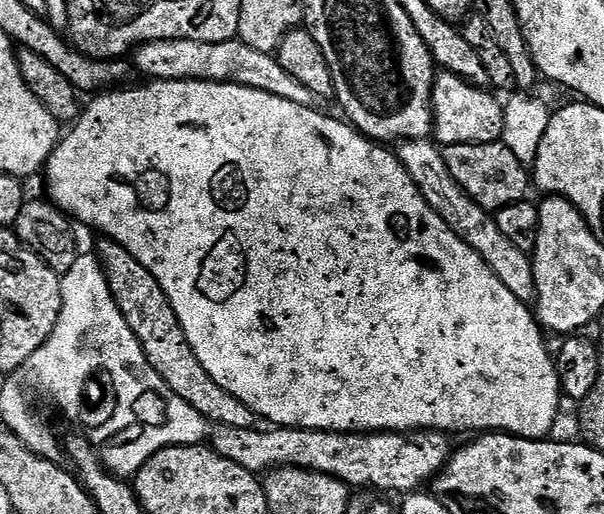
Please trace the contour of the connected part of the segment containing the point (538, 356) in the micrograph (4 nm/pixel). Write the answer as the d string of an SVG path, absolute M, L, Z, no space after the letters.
M154 81L148 84L132 87L114 87L108 91L102 91L92 98L93 101L84 106L83 112L76 121L72 122L73 133L66 132L53 149L53 154L43 166L43 173L49 178L45 185L49 188L48 200L58 206L62 213L68 215L74 222L82 221L93 229L98 229L106 238L118 241L163 287L163 295L171 303L175 315L179 319L179 327L183 327L183 335L187 335L187 343L191 343L191 351L195 351L195 359L203 363L203 371L223 387L239 403L243 403L251 412L256 413L258 418L269 420L268 424L283 429L322 429L324 433L412 433L414 431L430 430L440 434L453 435L453 433L469 433L472 429L477 431L488 431L491 433L512 433L514 437L526 437L532 441L540 441L548 438L557 421L557 412L561 409L563 394L559 375L557 374L557 363L555 358L548 353L545 346L546 334L535 316L534 310L528 304L515 295L511 290L503 287L503 282L487 263L459 235L453 233L451 227L428 205L427 199L419 191L419 187L407 175L400 156L393 153L392 148L384 144L370 141L363 136L358 129L354 129L348 120L336 121L333 117L324 117L320 108L299 107L299 103L291 103L291 99L279 99L279 95L267 95L267 91L255 91L251 87L242 85L231 85L215 83L214 81Z

